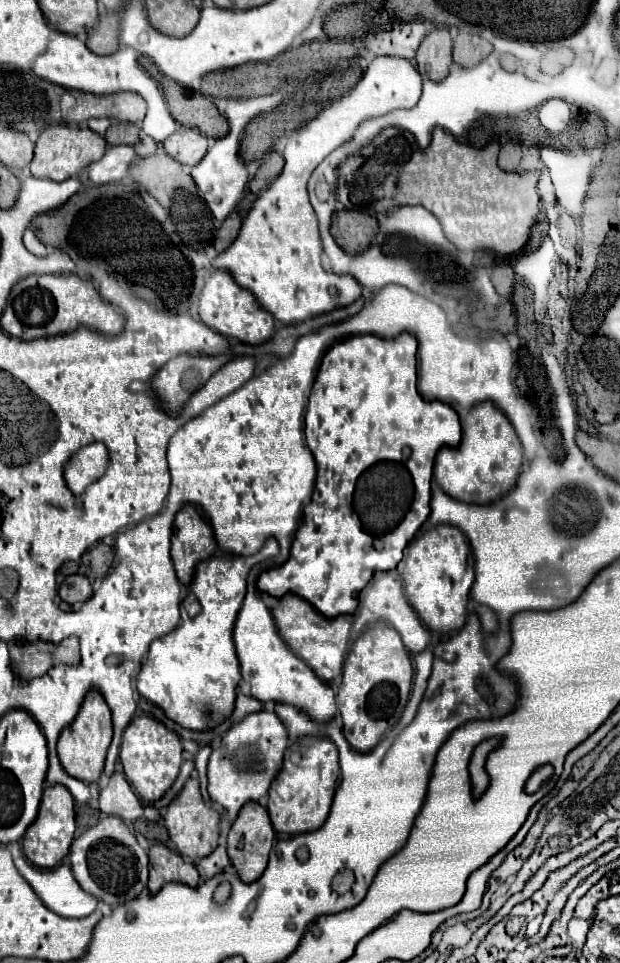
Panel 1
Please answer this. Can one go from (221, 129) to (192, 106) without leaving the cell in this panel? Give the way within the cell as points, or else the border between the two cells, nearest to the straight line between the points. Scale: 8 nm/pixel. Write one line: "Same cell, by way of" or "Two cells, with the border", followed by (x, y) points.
Same cell, by way of (204, 118)

